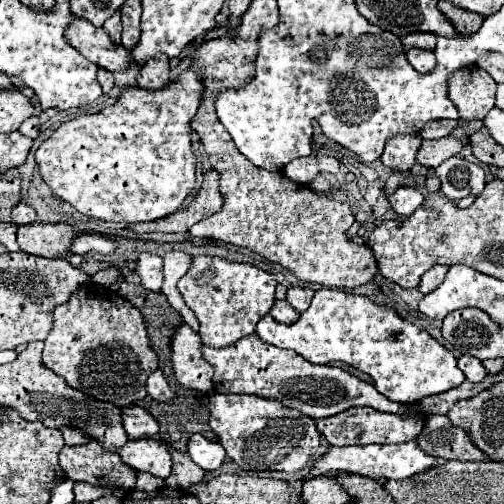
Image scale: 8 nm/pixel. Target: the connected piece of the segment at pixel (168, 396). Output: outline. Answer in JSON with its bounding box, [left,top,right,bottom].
[147,370,175,402]

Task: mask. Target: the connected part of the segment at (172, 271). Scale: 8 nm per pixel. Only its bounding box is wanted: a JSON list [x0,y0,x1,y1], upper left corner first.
[161,250,199,330]

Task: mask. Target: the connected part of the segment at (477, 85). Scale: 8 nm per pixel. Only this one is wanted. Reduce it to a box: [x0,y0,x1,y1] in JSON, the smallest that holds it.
[449,66,497,120]

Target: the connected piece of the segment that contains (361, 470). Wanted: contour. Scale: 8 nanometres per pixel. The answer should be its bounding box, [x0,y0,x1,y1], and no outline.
[305,442,439,480]

